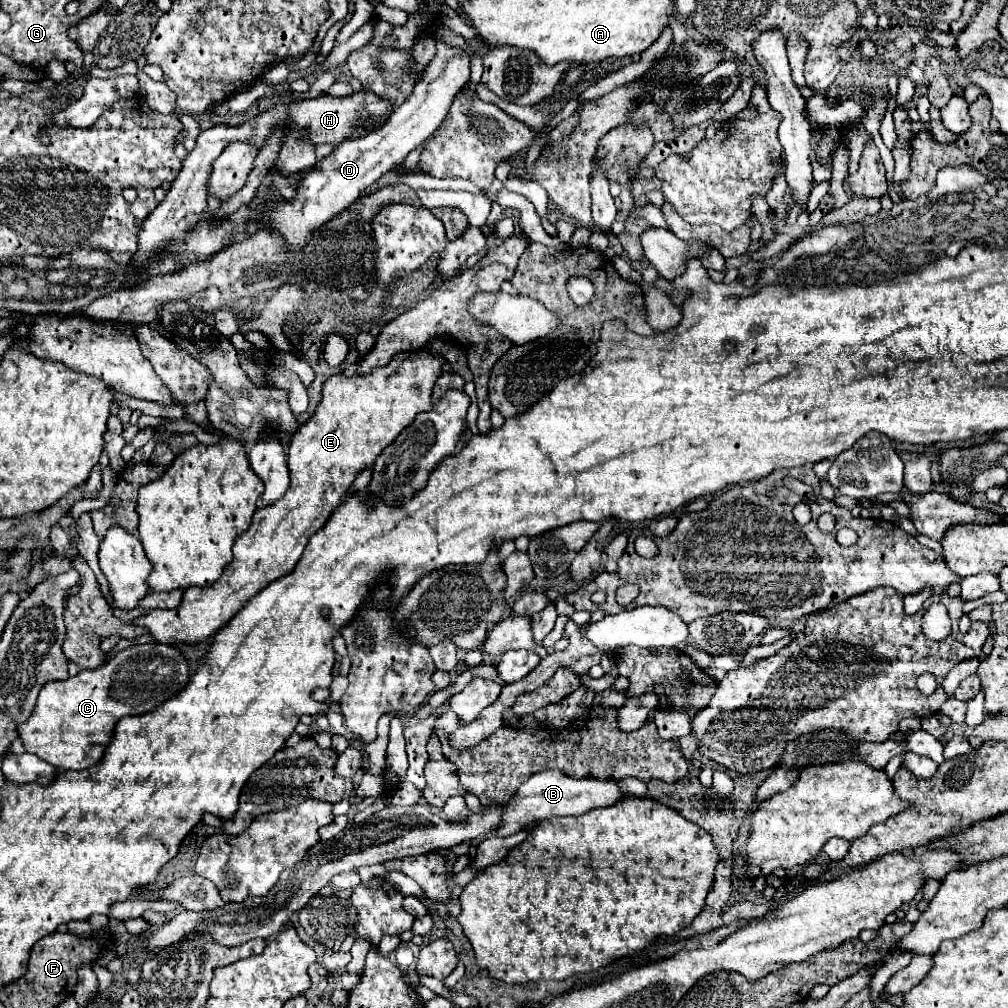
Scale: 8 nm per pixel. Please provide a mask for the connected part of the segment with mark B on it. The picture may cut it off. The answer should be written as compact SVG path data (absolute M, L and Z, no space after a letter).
M542 770L528 778L518 792L504 806L504 814L500 826L496 828L498 836L510 836L514 832L530 828L534 822L548 820L550 816L580 816L592 808L608 806L618 802L622 796L616 780L600 780L600 778L570 778L560 774L560 770Z

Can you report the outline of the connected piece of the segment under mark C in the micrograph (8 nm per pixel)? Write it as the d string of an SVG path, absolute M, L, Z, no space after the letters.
M146 642L146 644L132 644L122 652L116 652L114 658L110 658L108 664L96 670L80 670L76 676L64 680L64 682L48 682L44 690L40 690L40 698L34 706L32 716L20 726L18 734L24 742L26 752L36 754L38 758L46 760L48 764L56 766L58 770L80 770L80 768L92 768L96 766L106 746L112 740L114 726L120 718L132 716L132 714L146 714L156 710L162 702L176 696L180 690L188 686L188 660L186 656L170 644L158 644L158 642Z

